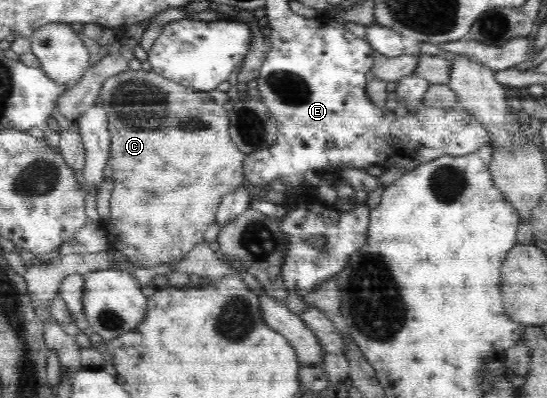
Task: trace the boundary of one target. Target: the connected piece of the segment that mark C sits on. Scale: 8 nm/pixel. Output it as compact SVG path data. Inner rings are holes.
M130 70L121 71L109 79L105 79L101 93L99 93L99 100L103 102L105 113L109 116L108 131L110 132L111 151L110 159L108 160L107 167L111 167L114 178L109 184L111 190L111 212L110 217L104 223L105 230L109 236L109 245L111 249L121 251L129 262L135 268L151 268L161 265L175 265L197 245L204 241L205 230L211 225L216 223L216 213L218 212L219 205L225 195L230 192L235 192L236 187L244 185L245 179L243 176L243 165L247 156L239 151L239 148L233 144L231 135L229 133L230 119L227 117L227 112L223 107L215 105L209 97L209 91L193 91L189 87L185 87L175 81L169 81L166 77L161 77L161 74L151 70Z

